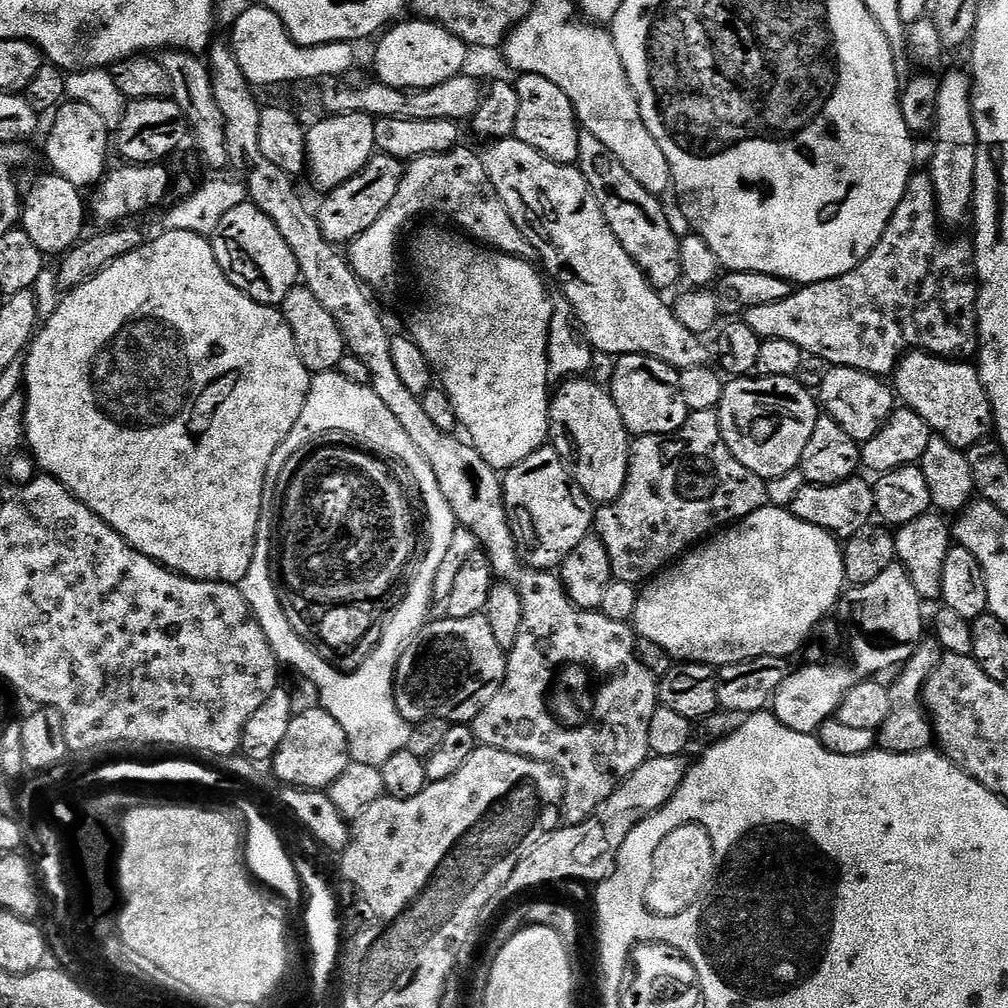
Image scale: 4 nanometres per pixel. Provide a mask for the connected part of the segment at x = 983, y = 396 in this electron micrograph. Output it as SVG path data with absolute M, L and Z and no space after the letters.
M913 350L896 365L895 380L895 395L913 412L919 414L935 435L943 436L955 448L967 450L973 444L981 443L987 437L984 436L987 432L993 431L992 403L988 401L988 391L984 389L984 383L980 381L979 371L973 365L971 368L968 362L953 362L943 356L934 356L931 352Z

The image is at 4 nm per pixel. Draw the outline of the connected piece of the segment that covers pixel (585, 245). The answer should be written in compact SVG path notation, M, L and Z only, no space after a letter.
M515 138L507 140L498 140L487 145L488 148L482 152L484 169L490 178L490 182L494 186L494 190L498 194L498 198L502 198L502 202L506 206L506 210L510 214L510 218L514 218L514 226L518 226L518 230L526 238L526 242L531 246L533 253L538 257L539 263L544 263L543 271L550 277L551 283L560 287L559 295L563 299L570 302L572 314L576 318L576 323L582 329L582 336L587 343L591 344L597 353L600 352L604 356L612 356L611 358L619 358L621 356L653 356L662 362L666 362L672 368L677 370L685 370L687 368L703 368L709 363L708 348L703 344L701 337L697 333L686 330L686 326L682 326L678 322L676 315L672 312L672 304L664 301L659 291L649 284L648 279L644 277L642 271L636 263L630 258L630 254L626 254L626 250L622 250L622 242L618 242L618 238L614 238L614 230L610 230L610 226L606 222L606 218L602 214L602 210L598 206L598 202L594 198L594 194L590 190L590 186L586 182L586 178L580 173L579 167L570 164L556 164L550 158L546 158L538 150L534 150L534 146L526 146L522 141Z

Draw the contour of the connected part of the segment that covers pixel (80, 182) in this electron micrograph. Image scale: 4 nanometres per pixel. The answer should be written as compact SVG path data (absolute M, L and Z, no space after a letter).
M77 100L61 104L54 119L56 121L48 132L48 160L52 163L51 171L77 186L99 185L109 167L110 131L106 122L92 107Z

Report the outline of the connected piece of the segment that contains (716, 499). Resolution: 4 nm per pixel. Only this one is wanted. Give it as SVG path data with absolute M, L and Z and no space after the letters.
M712 418L689 419L679 432L667 438L638 436L631 441L624 492L615 502L597 507L594 512L594 532L610 554L615 579L643 585L693 546L699 545L709 534L735 525L769 503L769 485L735 460L722 438L719 423L708 419Z

